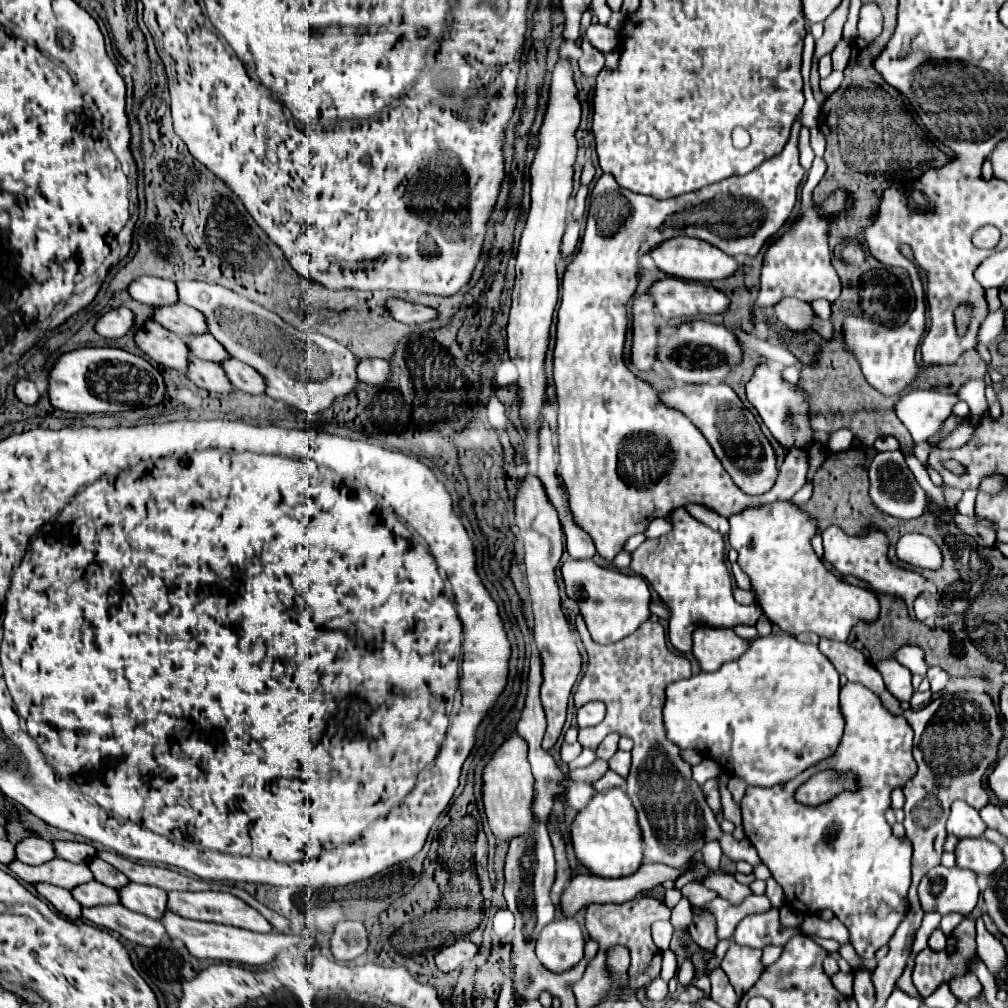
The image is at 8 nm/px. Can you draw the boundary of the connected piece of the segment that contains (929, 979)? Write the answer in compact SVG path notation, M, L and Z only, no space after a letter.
M964 918L952 932L950 938L956 938L956 946L952 954L946 950L934 952L932 948L924 948L916 956L916 968L912 974L914 986L922 998L928 998L940 984L950 984L954 978L962 978L970 974L970 964L978 960L976 954L976 930L974 920Z

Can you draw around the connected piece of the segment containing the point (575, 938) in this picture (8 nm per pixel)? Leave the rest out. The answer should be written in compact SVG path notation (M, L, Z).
M544 928L536 940L536 956L556 974L570 970L584 956L584 938L580 928Z

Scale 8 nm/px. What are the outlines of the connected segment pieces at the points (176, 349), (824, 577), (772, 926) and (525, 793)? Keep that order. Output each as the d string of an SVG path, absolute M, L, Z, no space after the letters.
M148 320L140 330L136 330L134 340L136 346L154 362L176 370L186 370L190 356L186 342L158 322Z
M776 500L772 504L744 508L728 516L728 522L728 542L738 552L740 568L752 580L756 602L780 630L792 636L814 632L820 638L844 642L858 620L870 622L876 618L876 596L868 590L844 584L818 560L810 544L812 528L818 526L802 506L792 500Z
M770 908L768 912L746 916L734 932L734 940L742 946L762 948L768 944L784 946L792 936L798 932L782 932L782 926L778 922L778 910Z
M512 732L492 754L482 770L482 802L490 824L490 830L498 840L510 840L512 836L524 834L532 826L532 772L528 764L528 744L522 736Z

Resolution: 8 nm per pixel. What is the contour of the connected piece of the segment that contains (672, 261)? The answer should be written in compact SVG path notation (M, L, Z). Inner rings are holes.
M676 236L670 240L664 240L662 244L658 244L656 248L652 248L648 252L648 256L654 260L656 268L662 270L668 276L678 276L684 280L694 280L694 282L710 282L710 280L720 280L730 276L738 264L732 256L720 252L716 246L696 240L696 238L688 238L688 236Z

